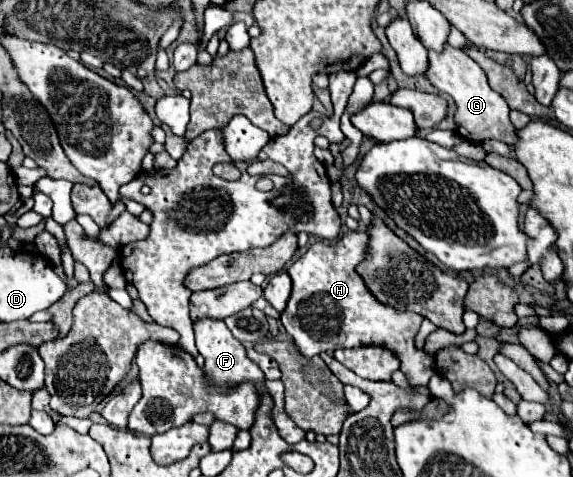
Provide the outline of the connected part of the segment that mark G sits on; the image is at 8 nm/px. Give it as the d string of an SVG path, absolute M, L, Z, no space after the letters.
M446 44L442 52L428 50L428 68L426 68L424 76L440 92L446 92L454 98L454 104L456 104L454 122L456 122L458 134L464 140L482 142L482 140L494 138L494 140L500 140L500 142L506 142L506 144L516 142L514 126L508 118L508 112L510 112L508 104L504 102L504 98L500 98L500 94L496 94L488 86L484 70L464 50L452 48L450 44Z

